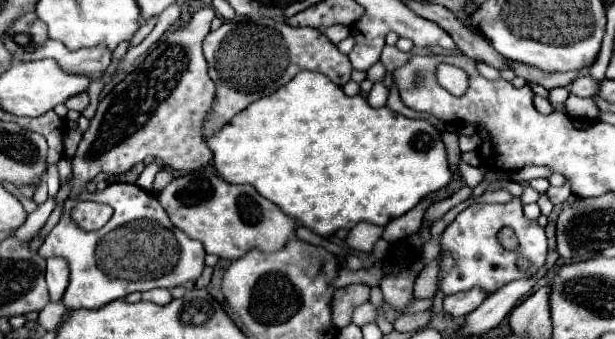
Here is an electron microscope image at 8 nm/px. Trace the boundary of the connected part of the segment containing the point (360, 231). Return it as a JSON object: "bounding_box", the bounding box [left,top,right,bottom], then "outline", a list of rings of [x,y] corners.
{"bounding_box":[346,222,382,252],"outline":[[[360,222],[356,224],[348,236],[346,236],[346,244],[352,248],[352,250],[358,250],[358,252],[372,252],[372,246],[374,242],[382,236],[382,230],[380,226],[374,226],[374,224],[368,224],[368,222]]]}

